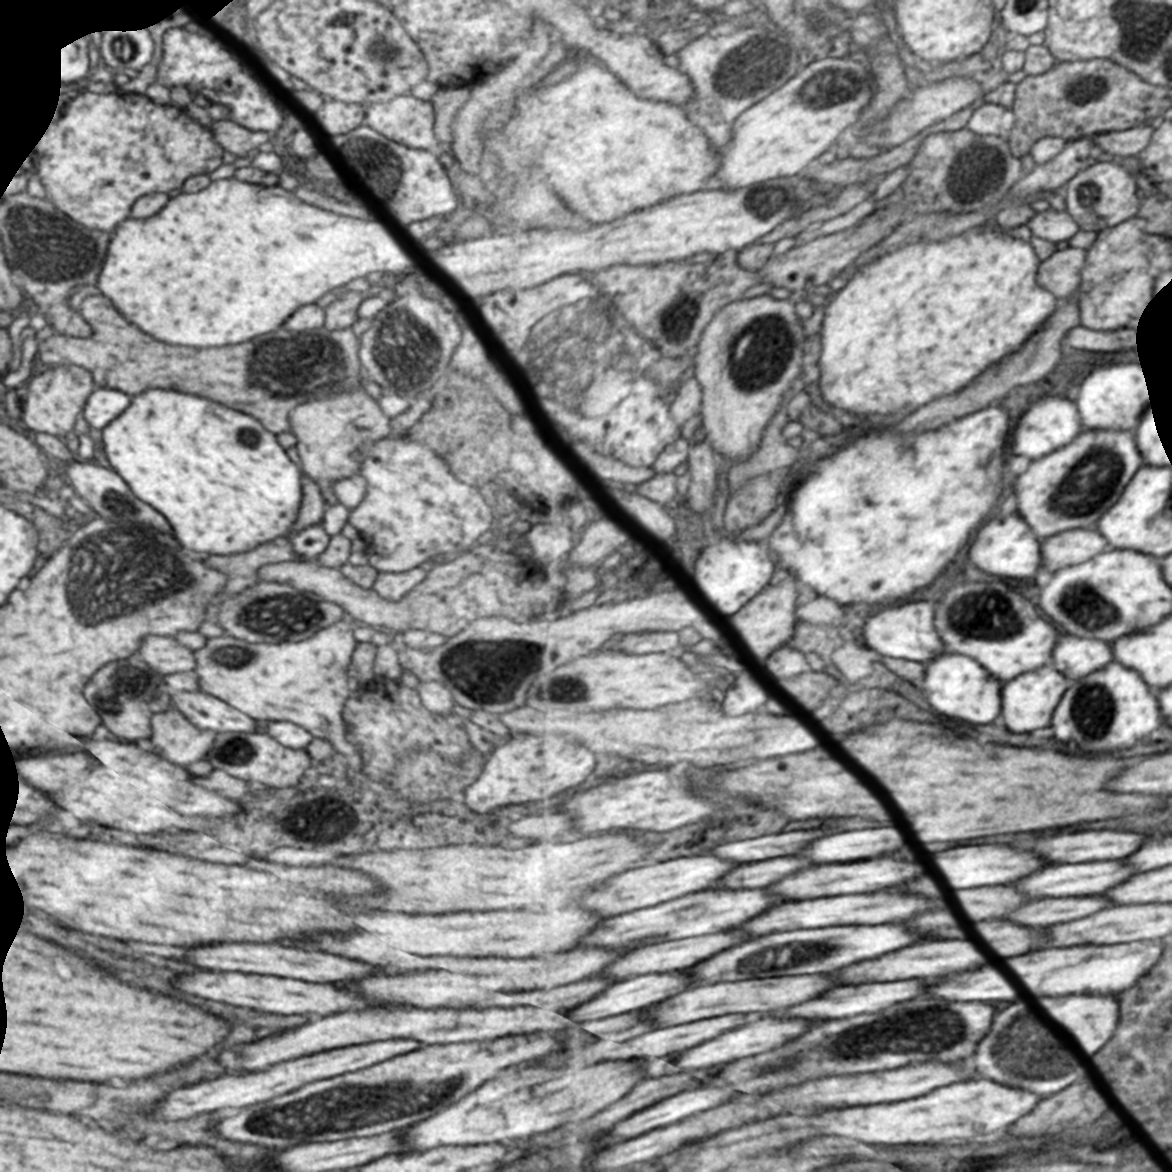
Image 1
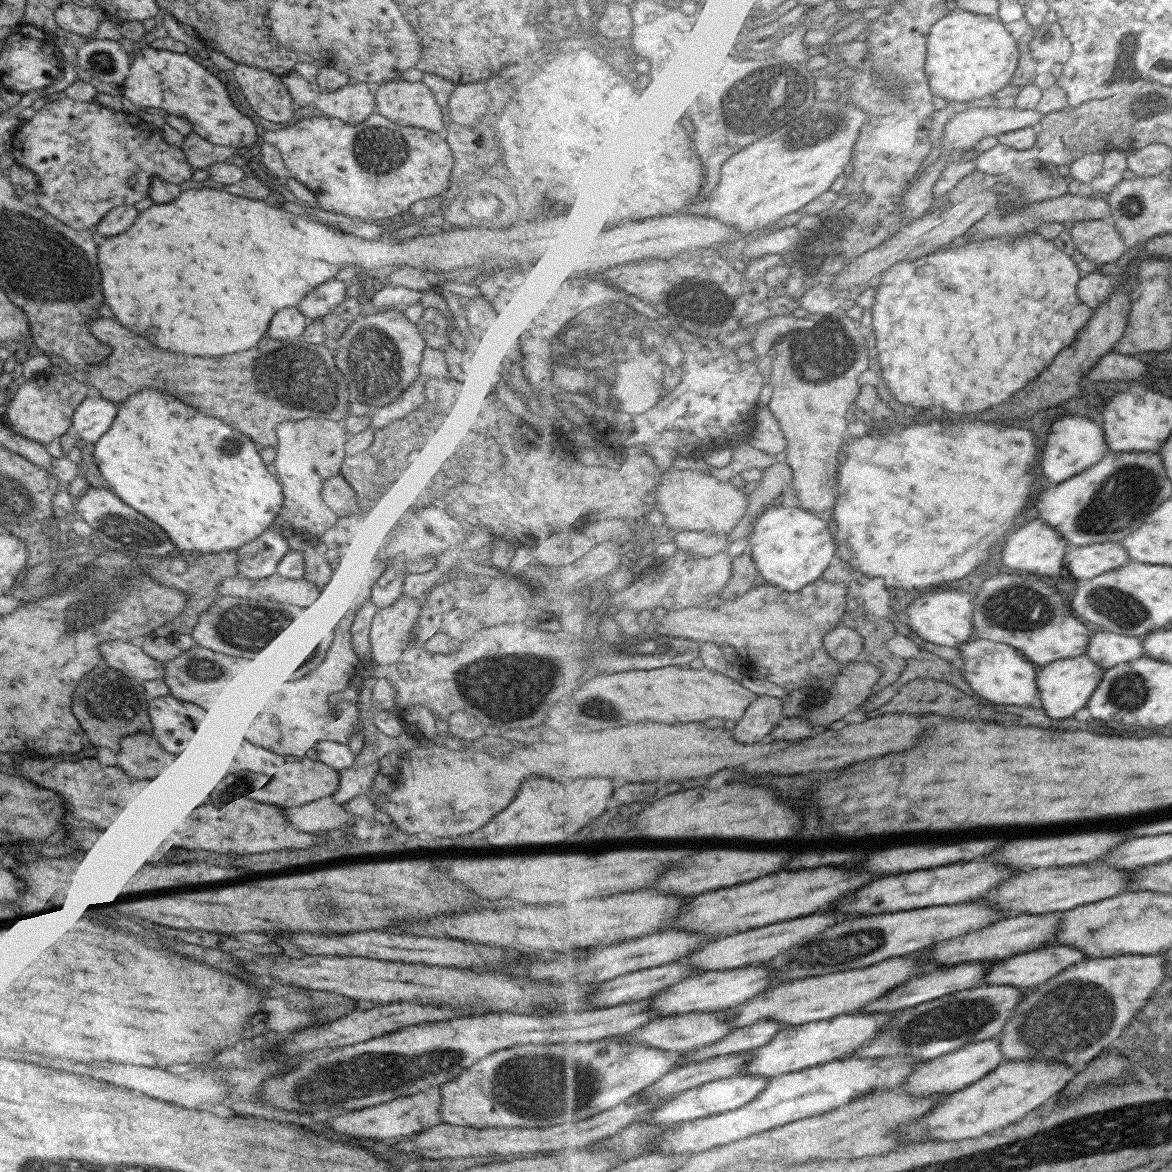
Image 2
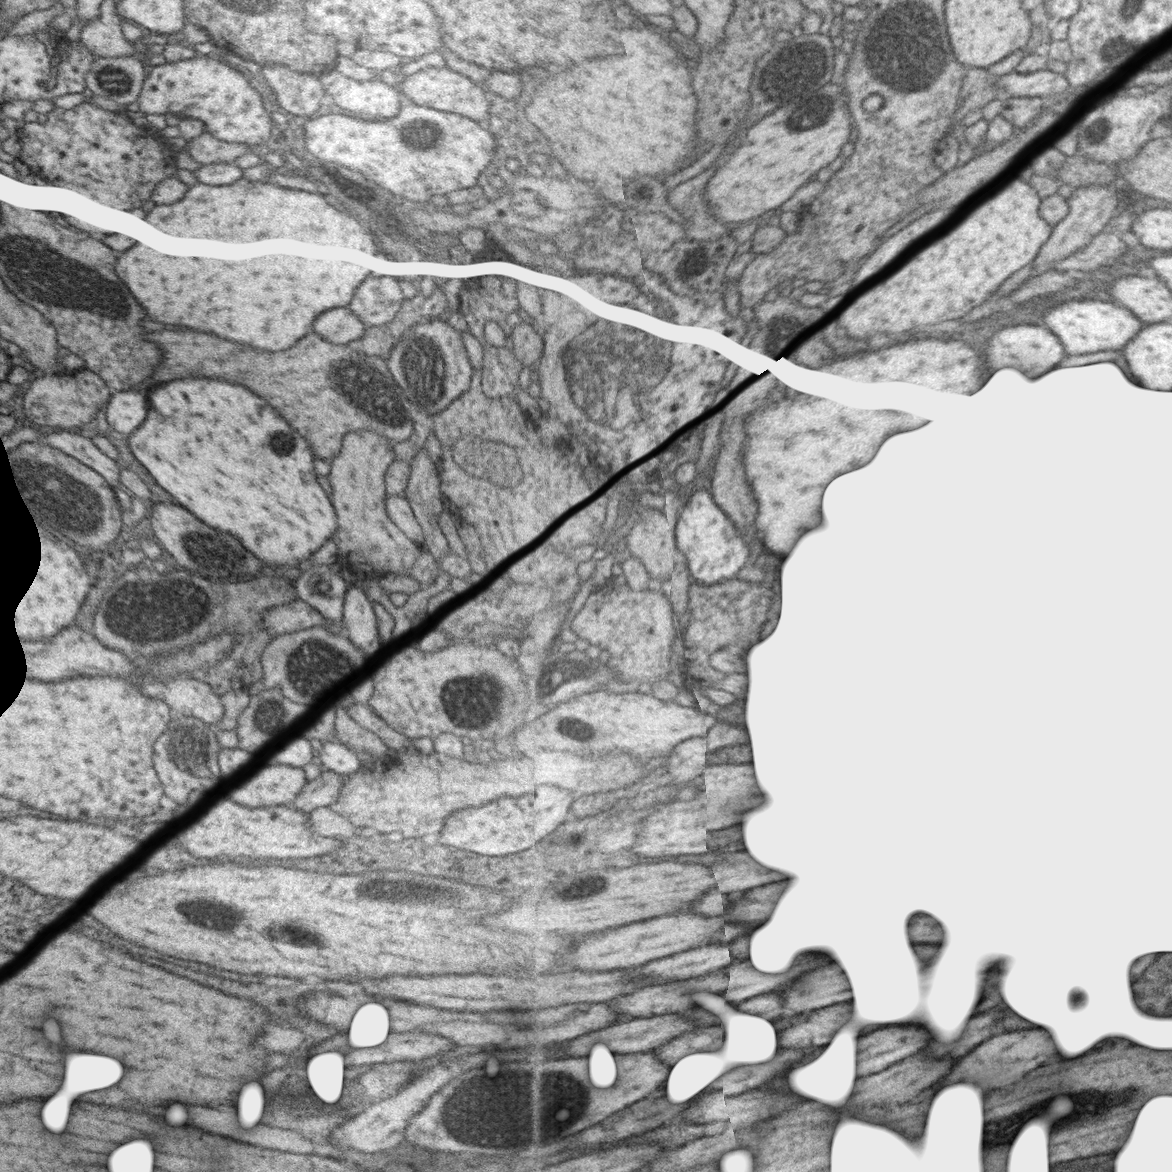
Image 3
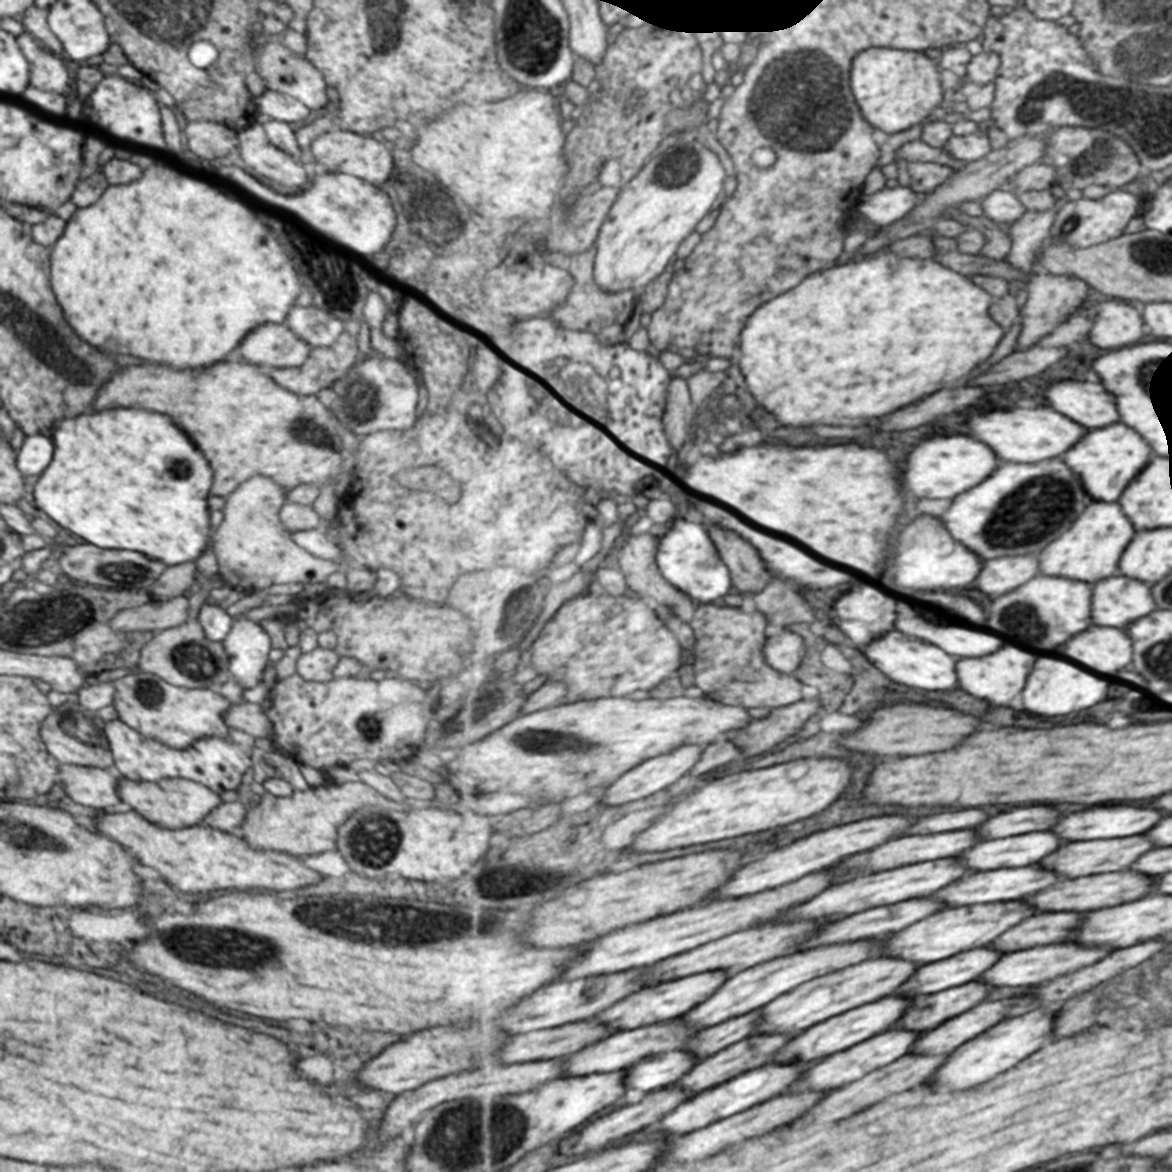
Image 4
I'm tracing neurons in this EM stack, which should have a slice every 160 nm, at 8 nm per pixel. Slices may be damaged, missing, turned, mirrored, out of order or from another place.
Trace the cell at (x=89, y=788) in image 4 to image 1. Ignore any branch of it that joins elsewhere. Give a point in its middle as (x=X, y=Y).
(x=181, y=742)

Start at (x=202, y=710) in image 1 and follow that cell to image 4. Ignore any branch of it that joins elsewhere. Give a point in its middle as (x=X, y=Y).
(x=215, y=763)

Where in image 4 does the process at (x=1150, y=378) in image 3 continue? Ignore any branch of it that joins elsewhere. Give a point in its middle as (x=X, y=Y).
(x=1111, y=458)

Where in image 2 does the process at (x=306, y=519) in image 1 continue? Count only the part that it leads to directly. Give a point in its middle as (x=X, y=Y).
(x=257, y=559)

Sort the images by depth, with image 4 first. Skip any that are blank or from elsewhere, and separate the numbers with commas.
4, 3, 2, 1

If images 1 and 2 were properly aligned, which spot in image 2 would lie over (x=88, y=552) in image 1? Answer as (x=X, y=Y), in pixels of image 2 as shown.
(x=83, y=567)

